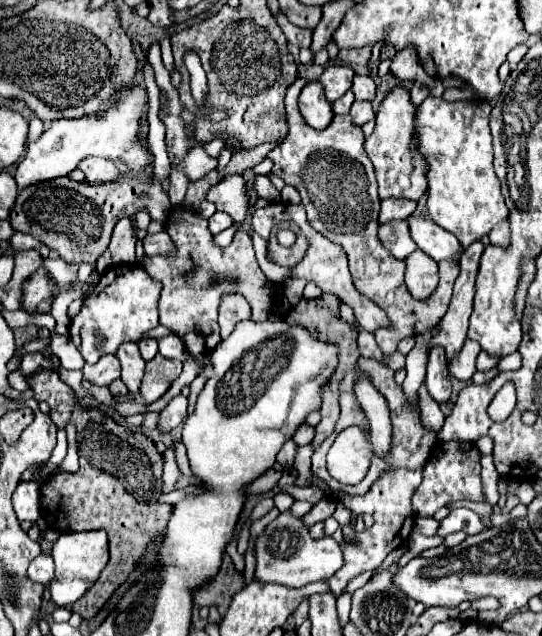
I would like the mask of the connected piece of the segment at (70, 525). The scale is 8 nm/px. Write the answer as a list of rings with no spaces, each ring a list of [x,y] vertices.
[[[39,371],[29,375],[27,381],[31,381],[35,399],[49,405],[51,421],[57,427],[65,427],[67,421],[73,421],[77,425],[79,439],[79,471],[59,471],[41,483],[41,499],[53,505],[57,511],[65,511],[65,517],[45,517],[47,523],[61,531],[105,529],[109,533],[109,551],[113,559],[109,559],[93,587],[71,607],[73,613],[79,613],[83,619],[91,619],[113,595],[113,591],[127,579],[127,575],[137,569],[147,545],[165,533],[173,507],[157,503],[163,485],[163,457],[157,453],[155,443],[145,435],[127,431],[99,409],[87,407],[85,411],[77,403],[71,387],[63,383],[57,373]]]

